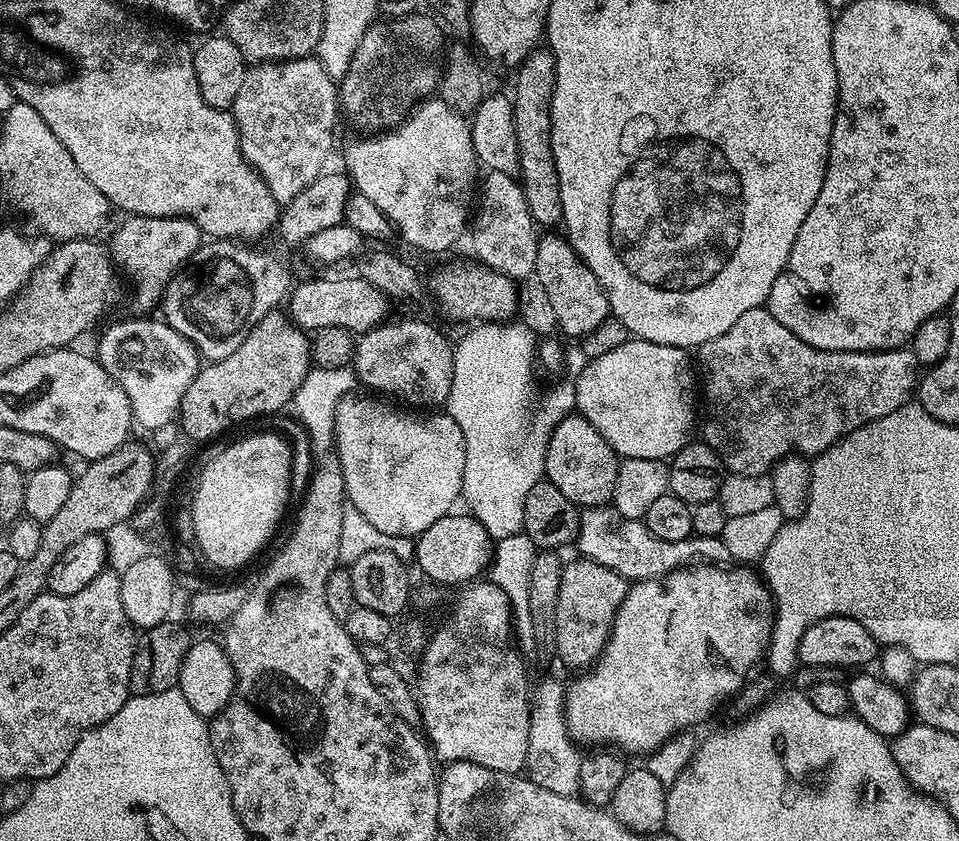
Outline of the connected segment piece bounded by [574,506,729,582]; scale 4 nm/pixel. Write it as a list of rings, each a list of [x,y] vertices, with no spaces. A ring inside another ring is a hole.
[[[601,506],[598,508],[586,508],[580,513],[580,532],[574,541],[575,547],[580,547],[579,555],[585,560],[593,560],[618,574],[622,574],[629,582],[637,580],[659,580],[675,572],[676,569],[685,567],[689,563],[691,556],[709,556],[709,561],[724,562],[729,559],[726,546],[723,545],[721,537],[718,536],[697,536],[693,535],[682,542],[666,542],[654,534],[650,534],[648,527],[643,520],[627,520],[618,510],[611,506]]]

